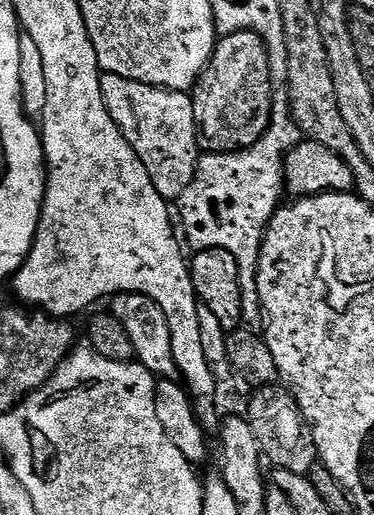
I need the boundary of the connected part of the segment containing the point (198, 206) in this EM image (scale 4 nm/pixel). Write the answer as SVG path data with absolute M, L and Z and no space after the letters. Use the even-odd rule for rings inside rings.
M271 125L261 140L247 149L200 155L189 188L185 188L177 200L177 218L183 221L181 234L185 242L187 237L186 245L191 245L192 251L225 248L225 252L231 253L233 260L237 260L243 326L254 331L258 331L265 322L255 279L259 274L259 249L263 247L266 228L281 205L279 197L285 194L283 162L301 140L298 126L286 125Z

